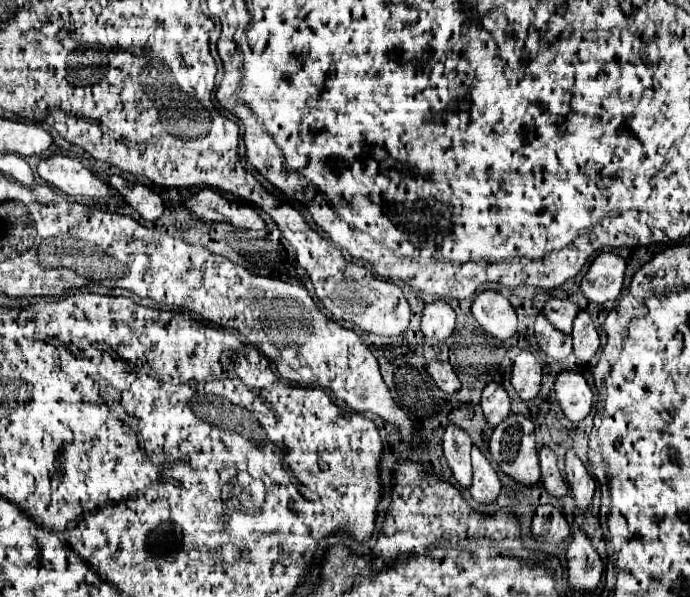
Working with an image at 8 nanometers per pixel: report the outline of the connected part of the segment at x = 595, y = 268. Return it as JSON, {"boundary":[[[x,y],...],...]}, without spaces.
{"boundary":[[[603,252],[593,260],[579,288],[589,302],[605,304],[607,300],[615,300],[619,296],[623,288],[623,272],[625,260],[611,252]]]}

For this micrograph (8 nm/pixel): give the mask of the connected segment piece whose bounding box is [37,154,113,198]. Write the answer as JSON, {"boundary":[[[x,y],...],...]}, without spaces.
{"boundary":[[[51,154],[41,158],[39,162],[39,176],[59,188],[65,194],[71,196],[91,196],[91,198],[101,198],[113,194],[113,188],[99,180],[91,170],[87,170],[79,160],[61,156],[61,154]]]}

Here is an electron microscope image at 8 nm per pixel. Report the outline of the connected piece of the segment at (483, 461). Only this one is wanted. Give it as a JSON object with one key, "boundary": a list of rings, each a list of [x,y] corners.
{"boundary":[[[473,448],[473,484],[469,488],[471,498],[477,504],[495,504],[501,492],[499,476],[495,474],[491,462],[479,452],[479,448]]]}

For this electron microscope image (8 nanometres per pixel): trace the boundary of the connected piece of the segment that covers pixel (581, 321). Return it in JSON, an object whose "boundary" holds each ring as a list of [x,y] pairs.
{"boundary":[[[579,312],[573,322],[573,352],[579,360],[589,362],[599,350],[599,334],[587,312]]]}

